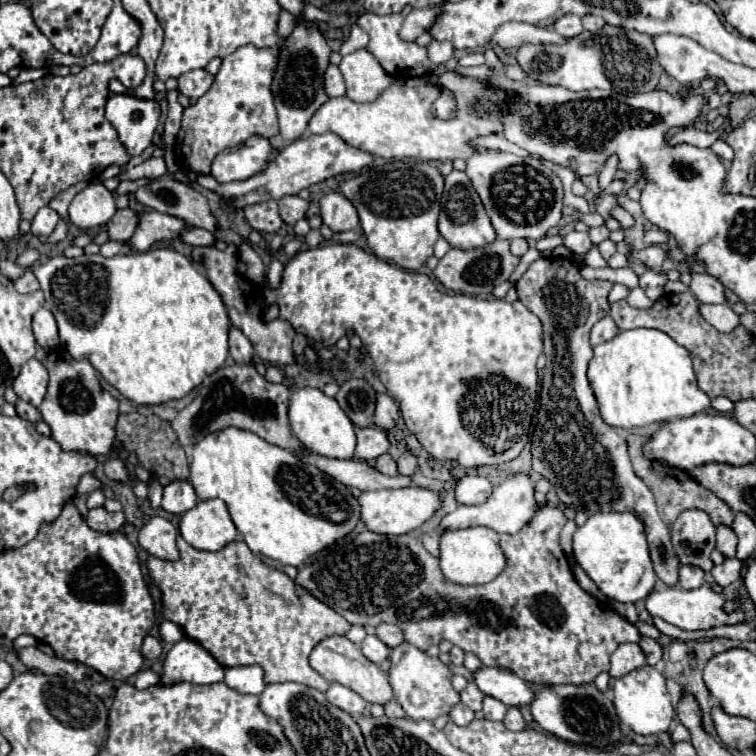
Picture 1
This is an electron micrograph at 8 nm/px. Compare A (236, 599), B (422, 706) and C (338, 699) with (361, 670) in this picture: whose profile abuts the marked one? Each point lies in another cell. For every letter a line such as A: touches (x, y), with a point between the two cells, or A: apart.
A: touches (312, 650)
B: touches (390, 685)
C: touches (352, 691)

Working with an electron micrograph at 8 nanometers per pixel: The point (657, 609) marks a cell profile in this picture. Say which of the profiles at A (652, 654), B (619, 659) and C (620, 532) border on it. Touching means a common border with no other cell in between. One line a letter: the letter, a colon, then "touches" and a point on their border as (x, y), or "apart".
A: apart
B: apart
C: touches (647, 595)

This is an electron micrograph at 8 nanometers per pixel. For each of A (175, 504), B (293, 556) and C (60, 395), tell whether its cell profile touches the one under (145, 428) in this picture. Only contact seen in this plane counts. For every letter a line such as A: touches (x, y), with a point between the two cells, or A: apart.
A: touches (175, 479)
B: touches (189, 468)
C: touches (115, 431)

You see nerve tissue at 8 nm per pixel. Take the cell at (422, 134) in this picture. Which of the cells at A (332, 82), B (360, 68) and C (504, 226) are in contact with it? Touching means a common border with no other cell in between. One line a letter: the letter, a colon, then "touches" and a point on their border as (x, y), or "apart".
A: touches (337, 97)
B: touches (371, 101)
C: touches (472, 154)

